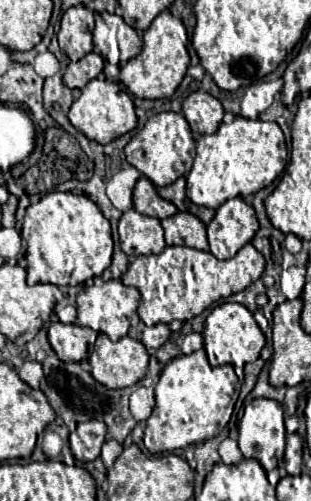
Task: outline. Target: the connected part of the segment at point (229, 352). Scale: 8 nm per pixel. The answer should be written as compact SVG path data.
M221 303L205 319L203 347L205 347L205 353L207 353L209 363L213 367L233 365L235 375L237 375L237 385L235 385L235 393L233 393L233 403L236 403L244 381L245 363L251 363L251 361L259 359L261 349L265 347L265 335L261 333L259 325L255 323L253 315L247 311L245 305L241 305L241 303Z

